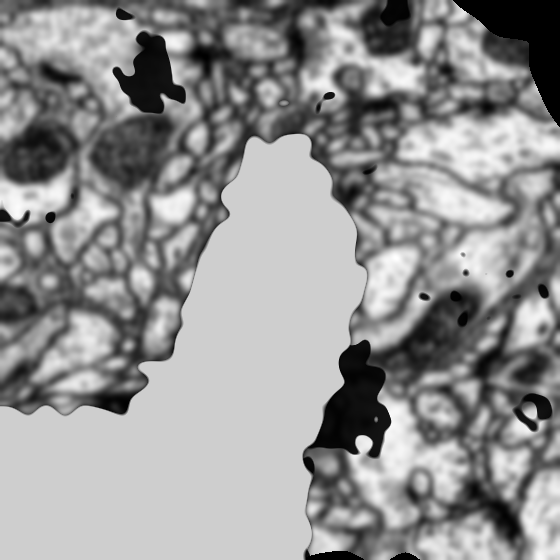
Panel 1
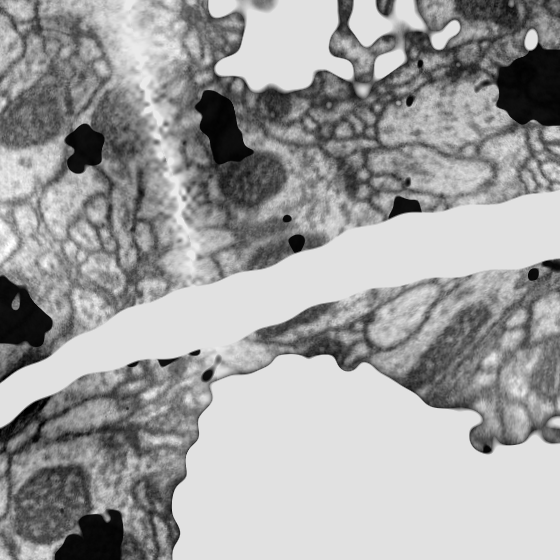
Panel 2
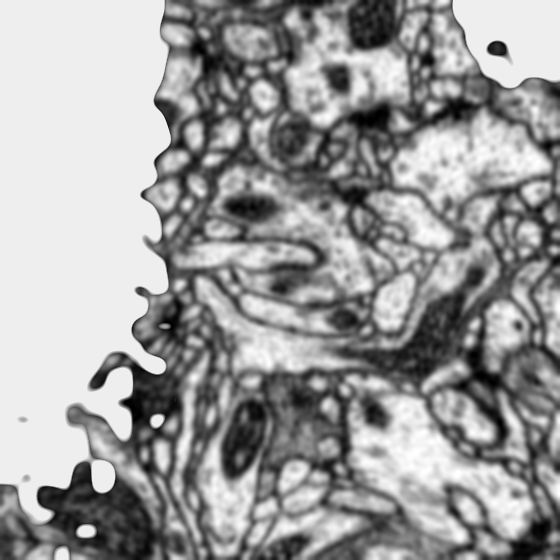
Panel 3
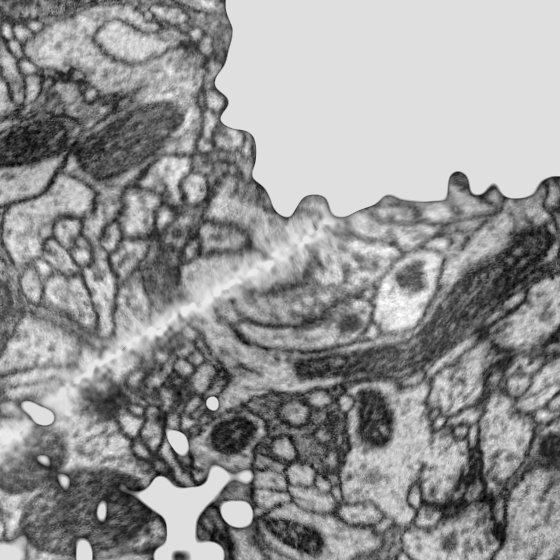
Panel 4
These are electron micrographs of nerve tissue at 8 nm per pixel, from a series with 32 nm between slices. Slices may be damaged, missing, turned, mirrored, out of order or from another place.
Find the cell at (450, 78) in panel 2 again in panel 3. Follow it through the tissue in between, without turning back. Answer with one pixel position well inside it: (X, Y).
(450, 161)

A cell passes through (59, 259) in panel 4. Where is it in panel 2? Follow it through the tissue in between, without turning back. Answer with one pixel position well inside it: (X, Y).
(85, 234)

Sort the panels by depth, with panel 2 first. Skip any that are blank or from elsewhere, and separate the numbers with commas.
2, 1, 3, 4

